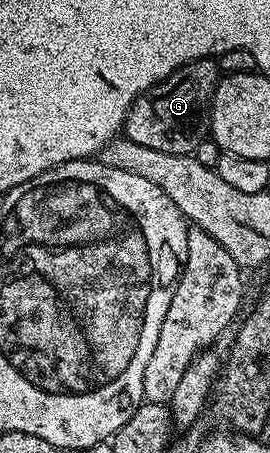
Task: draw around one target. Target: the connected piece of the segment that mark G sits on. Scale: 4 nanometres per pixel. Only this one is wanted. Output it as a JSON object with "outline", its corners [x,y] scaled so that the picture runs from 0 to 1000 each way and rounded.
{"outline":[[[789,128],[719,130],[707,139],[652,152],[619,174],[570,192],[552,192],[533,208],[504,214],[504,223],[489,223],[459,274],[463,305],[504,311],[504,320],[548,320],[548,329],[593,329],[593,338],[715,342],[726,320],[770,305],[778,225],[811,172],[811,141]]]}

